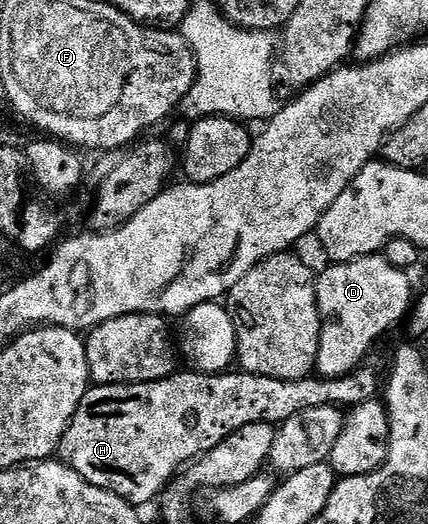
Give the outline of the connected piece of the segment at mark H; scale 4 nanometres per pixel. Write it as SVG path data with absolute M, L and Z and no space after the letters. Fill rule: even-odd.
M360 366L340 379L326 379L322 378L320 375L313 374L304 380L280 380L279 378L256 376L244 370L236 370L237 372L233 372L234 370L226 370L216 375L209 375L206 372L200 372L198 370L188 370L189 372L178 370L165 380L156 380L155 382L147 382L146 384L99 384L90 387L83 398L83 402L79 402L79 406L75 410L75 414L71 418L71 422L67 426L67 430L61 439L59 456L64 463L68 464L70 468L75 469L91 486L99 486L103 490L107 490L111 494L123 498L128 504L134 506L149 504L152 500L154 503L154 501L160 497L161 493L169 487L169 481L178 475L179 469L182 466L196 461L202 454L209 452L215 446L219 446L219 442L226 440L232 432L243 430L243 426L259 423L280 426L283 422L287 422L287 418L295 418L295 414L303 414L303 410L311 410L315 406L327 406L331 404L348 410L368 400L378 399L379 393L383 388L382 373L379 374L375 369L367 367L368 366Z

